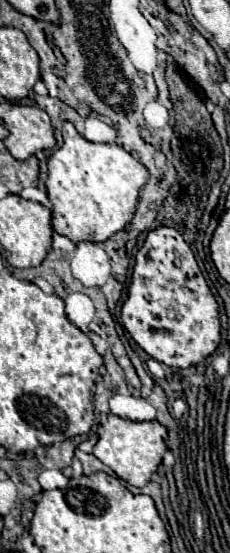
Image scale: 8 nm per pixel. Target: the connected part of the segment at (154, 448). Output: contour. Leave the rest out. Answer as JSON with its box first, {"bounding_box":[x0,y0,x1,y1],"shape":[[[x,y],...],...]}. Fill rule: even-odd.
{"bounding_box":[94,414,166,488],"shape":[[[114,414],[106,416],[106,422],[102,426],[100,440],[94,446],[94,456],[100,458],[106,466],[110,466],[118,478],[124,482],[144,488],[150,482],[150,476],[156,472],[156,468],[162,464],[162,454],[166,450],[166,428],[152,420],[152,422],[132,422],[132,420],[122,420]]]}

